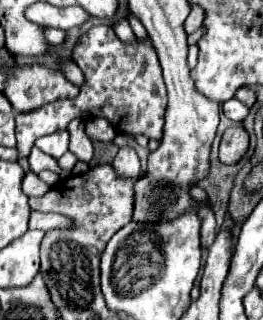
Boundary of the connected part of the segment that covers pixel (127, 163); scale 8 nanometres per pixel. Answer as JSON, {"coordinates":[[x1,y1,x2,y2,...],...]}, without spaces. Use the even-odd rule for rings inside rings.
{"coordinates":[[120,147,112,167,116,169,118,175,122,177,136,177,140,175,140,159,138,159,138,153,134,147]]}

